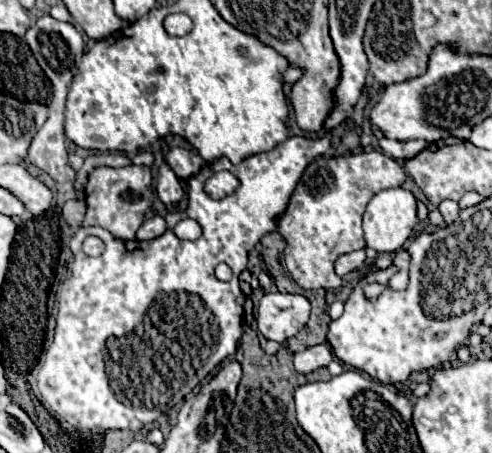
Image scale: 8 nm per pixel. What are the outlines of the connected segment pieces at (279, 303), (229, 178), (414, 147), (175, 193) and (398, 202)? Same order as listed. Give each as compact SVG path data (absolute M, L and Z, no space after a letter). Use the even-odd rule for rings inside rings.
M268 292L258 304L256 324L264 338L274 342L284 342L296 336L308 322L310 302L302 294L282 294Z
M222 170L222 172L216 172L212 178L206 180L204 184L204 190L210 198L214 200L222 200L226 196L230 196L234 190L238 188L238 180L228 172L228 170Z
M382 138L382 140L380 140L380 146L382 146L382 150L384 150L388 156L392 156L392 158L396 158L396 160L402 160L402 158L412 158L412 156L420 154L420 152L428 146L428 142L426 142L426 140L394 142L394 140Z
M162 164L160 170L158 170L156 194L158 194L158 198L160 198L166 206L178 204L178 202L182 200L182 196L184 196L184 188L182 188L178 176L170 170L168 164Z
M398 186L398 188L388 188L370 200L366 212L364 212L364 238L366 246L374 248L376 252L396 252L404 246L404 242L410 238L414 226L418 224L416 216L416 198L410 190Z

